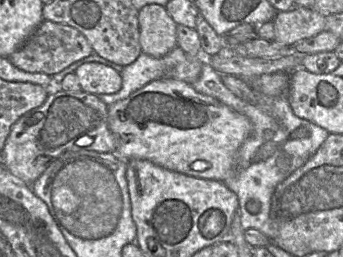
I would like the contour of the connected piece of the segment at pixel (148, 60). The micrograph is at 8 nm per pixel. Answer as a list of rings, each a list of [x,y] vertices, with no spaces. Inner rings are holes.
[[[179,46],[161,58],[154,58],[142,52],[133,63],[123,67],[122,87],[117,93],[97,96],[108,106],[123,100],[150,81],[164,78],[171,68],[183,62],[185,58],[186,53]]]

